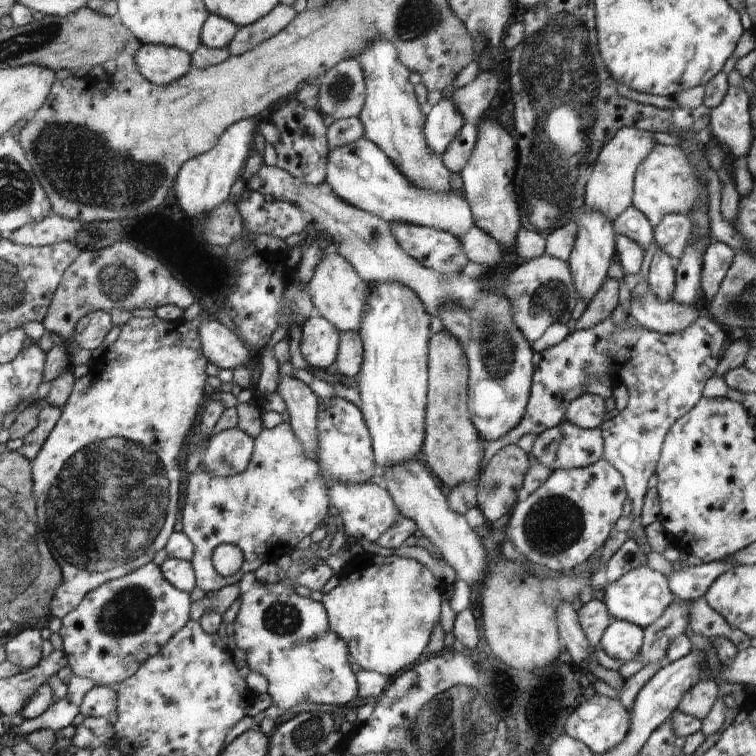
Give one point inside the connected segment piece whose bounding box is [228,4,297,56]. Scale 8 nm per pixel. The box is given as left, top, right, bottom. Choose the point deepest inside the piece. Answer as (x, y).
(248, 37)

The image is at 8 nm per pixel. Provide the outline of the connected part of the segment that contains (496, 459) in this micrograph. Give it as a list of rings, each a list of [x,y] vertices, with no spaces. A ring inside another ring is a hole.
[[[516,444],[501,448],[490,458],[490,462],[486,464],[486,468],[476,480],[477,507],[486,518],[488,525],[512,510],[512,506],[518,500],[520,488],[524,488],[522,480],[525,480],[524,474],[528,474],[526,472],[528,466],[530,466],[530,460],[526,452]]]

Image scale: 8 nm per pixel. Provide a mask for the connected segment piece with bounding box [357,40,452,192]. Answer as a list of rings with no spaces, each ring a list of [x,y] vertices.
[[[374,40],[370,43],[370,48],[357,58],[362,62],[365,69],[366,104],[358,116],[364,127],[363,137],[373,141],[385,151],[395,165],[418,188],[426,192],[450,192],[450,168],[442,160],[442,155],[438,156],[430,148],[429,142],[422,132],[424,126],[424,114],[420,110],[420,105],[416,102],[414,88],[408,82],[410,69],[402,64],[400,53],[395,44],[389,40]]]

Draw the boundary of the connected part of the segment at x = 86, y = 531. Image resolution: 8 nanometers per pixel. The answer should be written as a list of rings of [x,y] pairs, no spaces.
[[[200,313],[192,319],[192,328],[184,328],[184,332],[180,330],[180,326],[184,326],[183,317],[174,322],[164,322],[156,315],[128,319],[94,370],[75,380],[56,426],[44,441],[40,456],[33,461],[42,536],[46,536],[64,577],[64,582],[53,596],[54,617],[66,616],[101,584],[119,579],[150,563],[174,532],[180,500],[178,488],[182,482],[178,456],[194,426],[198,406],[204,400],[204,370],[208,362],[201,346],[199,329],[202,318],[206,317],[205,313]]]

